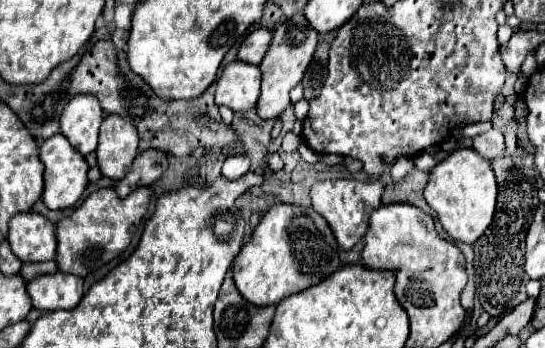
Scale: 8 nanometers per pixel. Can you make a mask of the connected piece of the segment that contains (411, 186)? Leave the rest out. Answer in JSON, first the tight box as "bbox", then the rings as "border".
{"bbox":[382,168,432,212],"border":[[[414,168],[400,182],[388,182],[386,184],[386,190],[382,194],[382,202],[408,202],[408,204],[422,208],[424,212],[432,212],[426,206],[426,200],[422,196],[426,182],[428,182],[428,172]]]}

